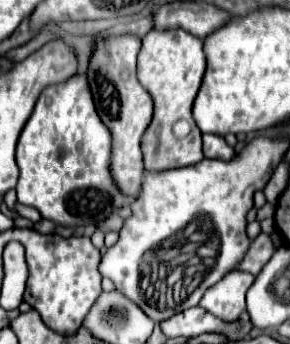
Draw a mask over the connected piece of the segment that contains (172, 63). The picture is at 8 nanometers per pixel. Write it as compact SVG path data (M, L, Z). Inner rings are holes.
M181 28L151 30L149 34L143 36L137 76L143 88L153 96L153 102L155 102L153 122L143 136L143 162L149 172L185 168L203 160L201 132L193 122L191 108L201 88L205 68L207 68L207 58L203 50L203 40L199 40L197 36L191 36ZM177 120L187 120L191 124L191 132L185 138L177 138L173 134L173 124Z

